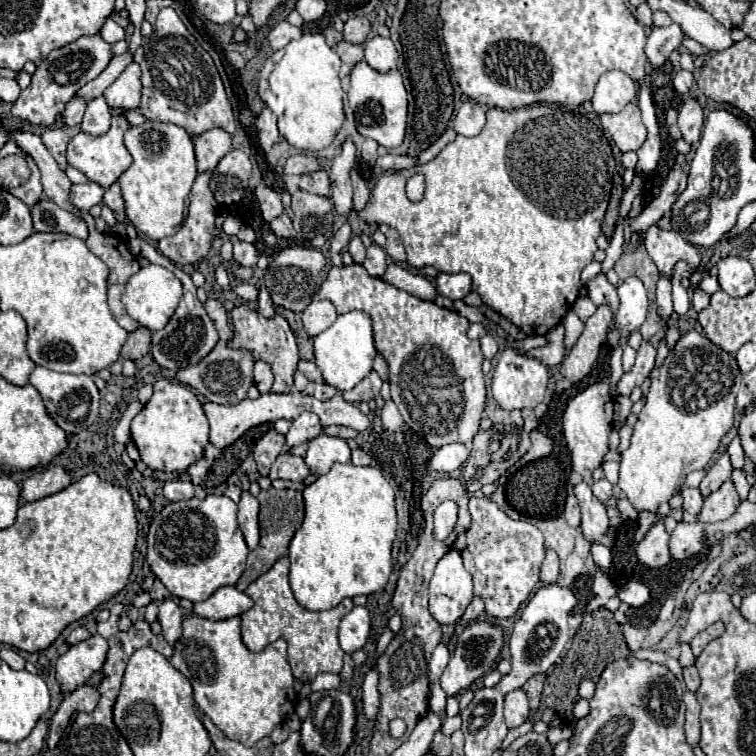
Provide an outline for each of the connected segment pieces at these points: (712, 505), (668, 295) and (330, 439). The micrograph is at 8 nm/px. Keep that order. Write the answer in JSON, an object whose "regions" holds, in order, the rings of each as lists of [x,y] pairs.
{"regions":[[[[726,480],[718,492],[710,494],[706,500],[704,500],[704,508],[702,512],[698,514],[698,520],[702,522],[716,522],[716,520],[726,520],[734,514],[736,506],[740,504],[740,498],[738,498],[738,492],[734,488],[734,482],[732,480]]],[[[660,276],[660,280],[658,280],[656,302],[658,302],[658,314],[662,318],[670,318],[670,314],[672,314],[672,284],[670,284],[670,278],[666,278],[666,276]]],[[[320,434],[314,440],[310,440],[308,454],[304,460],[308,468],[320,476],[326,474],[334,462],[342,462],[342,464],[350,462],[350,448],[342,438]]]]}

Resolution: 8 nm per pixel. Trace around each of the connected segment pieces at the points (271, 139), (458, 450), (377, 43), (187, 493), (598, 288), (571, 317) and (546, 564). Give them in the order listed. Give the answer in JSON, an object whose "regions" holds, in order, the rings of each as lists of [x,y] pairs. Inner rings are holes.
{"regions":[[[[264,108],[262,114],[256,118],[256,130],[258,130],[260,146],[262,146],[266,152],[272,148],[272,144],[276,144],[276,142],[280,140],[278,126],[276,126],[276,116],[272,114],[270,108]]],[[[446,444],[434,452],[430,464],[434,470],[450,474],[468,460],[468,448],[464,444]]],[[[372,36],[370,40],[366,40],[364,44],[364,52],[366,52],[366,62],[378,70],[378,72],[390,72],[392,68],[396,68],[396,60],[398,60],[398,52],[394,48],[394,42],[390,38],[382,38],[382,36]]],[[[170,480],[170,482],[164,484],[164,496],[170,502],[192,498],[194,496],[194,486],[188,480]]],[[[598,274],[590,284],[588,284],[588,296],[592,298],[592,302],[596,306],[600,304],[606,304],[610,306],[612,312],[618,310],[618,304],[616,304],[616,286],[612,286],[604,274]]],[[[570,308],[568,312],[566,312],[566,316],[562,318],[562,324],[566,326],[566,340],[564,340],[564,344],[566,344],[566,348],[572,348],[574,344],[576,344],[576,340],[578,340],[578,336],[582,334],[582,330],[584,330],[584,322],[576,316],[576,312]]],[[[546,550],[546,558],[540,568],[540,580],[542,582],[556,582],[558,580],[558,554],[554,550]]]]}

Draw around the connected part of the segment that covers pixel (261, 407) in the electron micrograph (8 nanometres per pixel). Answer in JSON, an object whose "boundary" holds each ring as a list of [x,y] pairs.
{"boundary":[[[288,392],[288,394],[260,394],[256,400],[244,398],[240,404],[236,406],[222,406],[222,404],[214,404],[214,402],[204,402],[204,414],[210,422],[210,442],[216,448],[226,448],[230,444],[234,444],[246,430],[264,424],[264,422],[276,422],[280,418],[286,420],[294,420],[296,416],[300,416],[304,410],[314,410],[314,398],[302,392]]]}

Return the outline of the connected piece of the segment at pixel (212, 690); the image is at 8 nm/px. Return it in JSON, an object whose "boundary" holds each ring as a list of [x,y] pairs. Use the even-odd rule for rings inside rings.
{"boundary":[[[194,614],[182,622],[184,634],[174,644],[170,658],[194,688],[194,702],[198,708],[224,732],[224,736],[254,746],[258,740],[270,736],[286,714],[296,708],[296,690],[290,664],[286,660],[286,642],[276,640],[262,652],[250,652],[240,638],[240,618],[206,620]]]}

